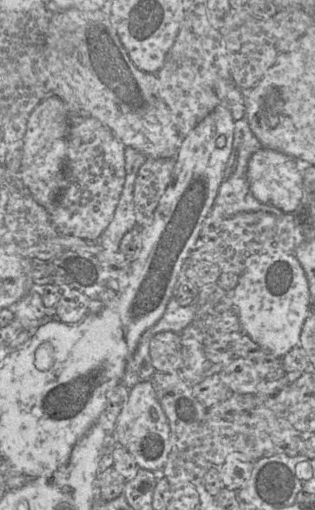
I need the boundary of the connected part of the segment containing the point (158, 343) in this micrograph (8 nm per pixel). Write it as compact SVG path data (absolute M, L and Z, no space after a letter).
M171 331L155 334L149 352L155 371L179 371L182 365L180 334Z

